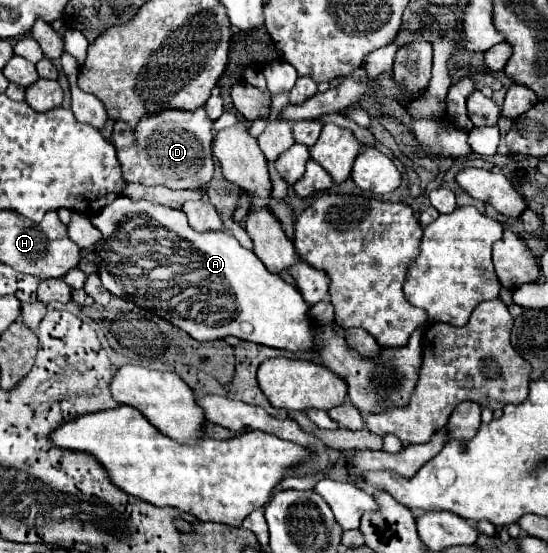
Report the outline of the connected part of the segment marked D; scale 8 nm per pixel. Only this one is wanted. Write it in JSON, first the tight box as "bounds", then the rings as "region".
{"bounds":[111,107,213,189],"region":[[[199,107],[195,111],[163,111],[159,115],[143,117],[137,129],[117,121],[111,139],[117,149],[125,181],[165,185],[169,189],[201,189],[213,177],[211,131],[213,121],[207,117],[205,109]]]}

